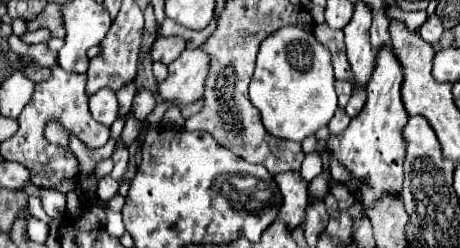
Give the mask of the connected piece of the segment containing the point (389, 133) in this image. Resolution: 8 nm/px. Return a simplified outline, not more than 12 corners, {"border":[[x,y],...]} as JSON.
{"border":[[386,44],[364,110],[328,152],[372,206],[400,192],[408,122],[402,66]]}

